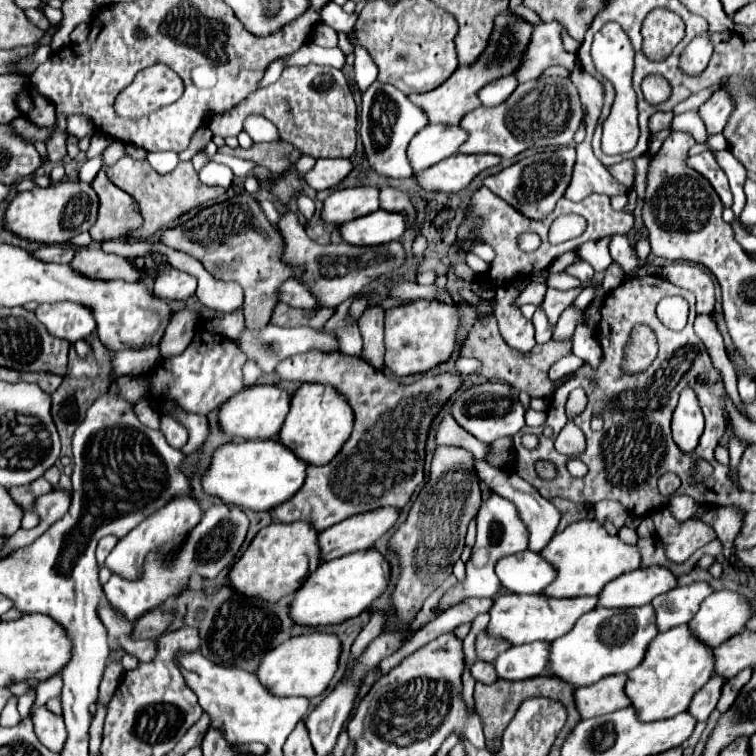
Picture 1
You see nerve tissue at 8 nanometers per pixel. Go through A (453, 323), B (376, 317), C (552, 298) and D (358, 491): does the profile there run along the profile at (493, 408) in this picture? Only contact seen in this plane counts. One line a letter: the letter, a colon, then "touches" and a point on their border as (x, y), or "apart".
A: apart
B: apart
C: apart
D: touches (456, 397)

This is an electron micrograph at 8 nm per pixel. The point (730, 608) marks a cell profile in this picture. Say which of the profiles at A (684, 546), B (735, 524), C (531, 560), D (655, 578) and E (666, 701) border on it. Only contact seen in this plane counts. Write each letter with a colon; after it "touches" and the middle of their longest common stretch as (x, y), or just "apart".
A: apart
B: apart
C: apart
D: apart
E: touches (699, 638)

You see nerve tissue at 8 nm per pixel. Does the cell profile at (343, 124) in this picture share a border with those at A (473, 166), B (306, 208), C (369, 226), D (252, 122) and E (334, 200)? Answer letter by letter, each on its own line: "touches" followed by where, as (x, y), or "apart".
A: apart
B: apart
C: apart
D: touches (268, 120)
E: apart

